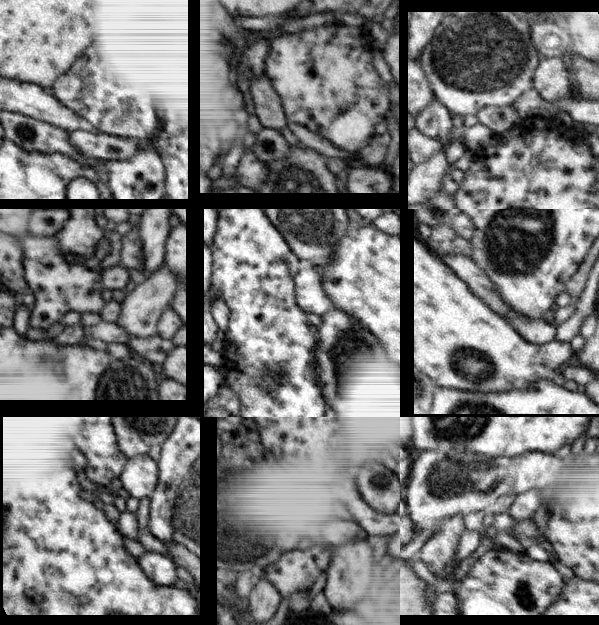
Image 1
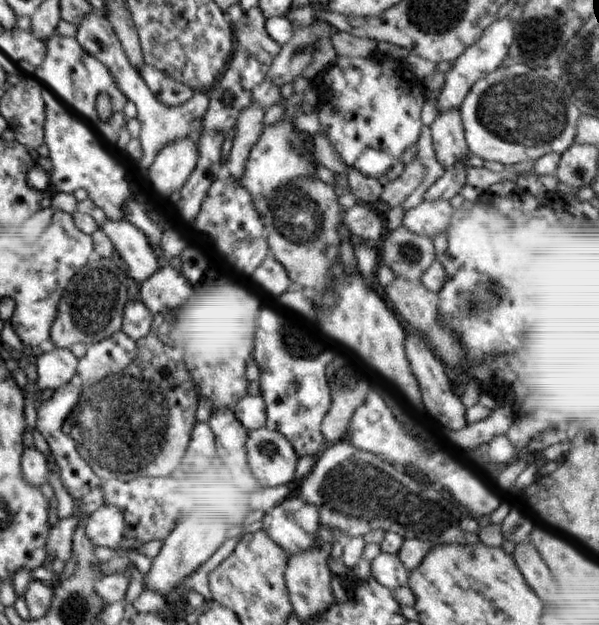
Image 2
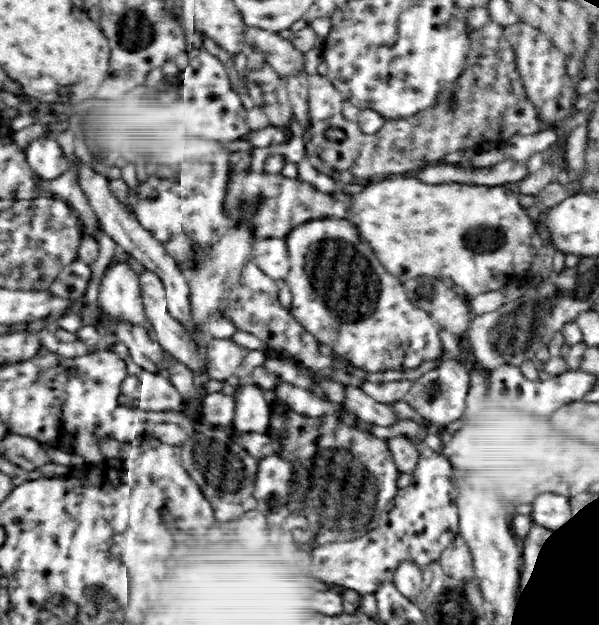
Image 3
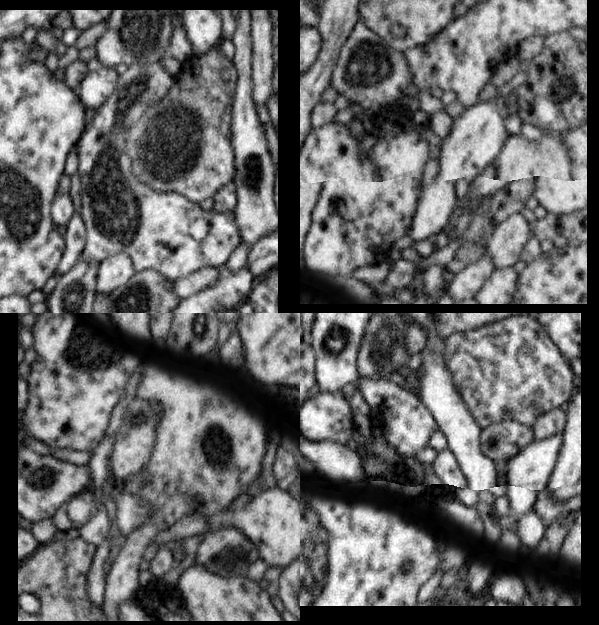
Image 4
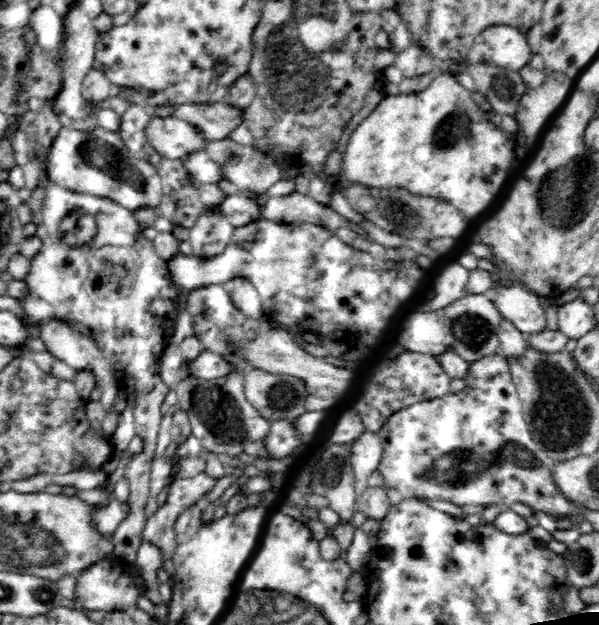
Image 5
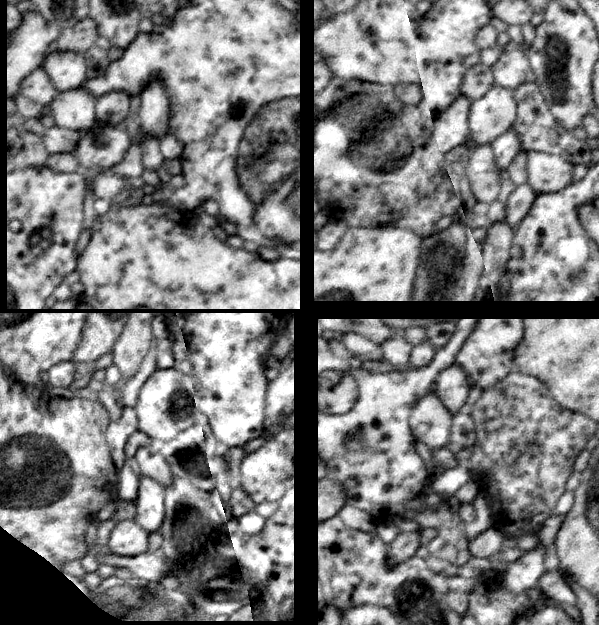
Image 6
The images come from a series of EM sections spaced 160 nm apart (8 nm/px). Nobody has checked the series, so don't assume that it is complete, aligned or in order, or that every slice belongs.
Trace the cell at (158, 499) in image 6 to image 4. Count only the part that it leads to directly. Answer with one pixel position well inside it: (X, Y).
(273, 250)

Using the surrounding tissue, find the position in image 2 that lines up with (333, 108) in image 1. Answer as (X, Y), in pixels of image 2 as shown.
(359, 131)

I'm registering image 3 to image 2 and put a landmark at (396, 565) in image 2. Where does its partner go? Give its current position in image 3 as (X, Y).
(593, 342)

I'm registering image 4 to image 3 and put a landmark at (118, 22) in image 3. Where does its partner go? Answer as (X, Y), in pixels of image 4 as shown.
(455, 27)

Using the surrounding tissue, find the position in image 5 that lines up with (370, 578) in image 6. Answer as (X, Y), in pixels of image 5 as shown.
(225, 352)

